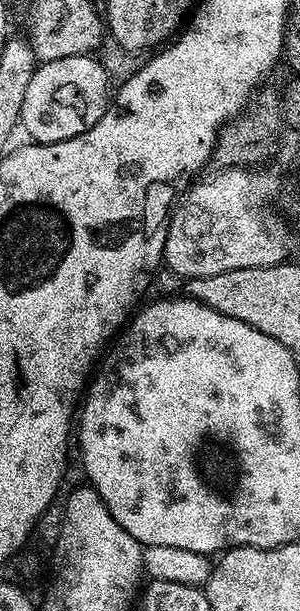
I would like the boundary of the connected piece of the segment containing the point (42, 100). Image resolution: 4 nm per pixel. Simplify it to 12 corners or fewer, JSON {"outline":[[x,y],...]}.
{"outline":[[98,58],[40,62],[19,121],[36,143],[85,133],[107,112]]}

